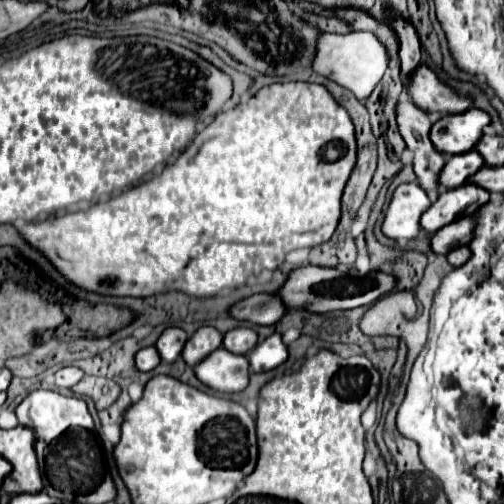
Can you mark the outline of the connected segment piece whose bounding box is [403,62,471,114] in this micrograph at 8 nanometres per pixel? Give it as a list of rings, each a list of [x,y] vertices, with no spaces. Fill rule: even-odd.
[[[423,62],[409,78],[403,78],[403,86],[411,96],[411,100],[425,112],[457,114],[465,112],[471,106],[469,98],[463,98],[457,92],[453,92],[449,86],[441,84],[435,72]]]

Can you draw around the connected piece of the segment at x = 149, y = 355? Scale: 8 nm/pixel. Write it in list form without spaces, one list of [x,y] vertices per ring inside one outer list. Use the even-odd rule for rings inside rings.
[[[149,346],[149,348],[143,348],[137,352],[135,356],[135,364],[141,372],[151,372],[153,368],[157,368],[161,362],[159,354],[157,354],[157,348],[155,346]]]

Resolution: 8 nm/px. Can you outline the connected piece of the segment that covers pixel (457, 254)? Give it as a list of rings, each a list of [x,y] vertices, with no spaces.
[[[459,246],[459,248],[455,248],[455,250],[451,250],[449,254],[447,254],[447,260],[449,260],[449,264],[451,266],[461,266],[461,264],[465,264],[467,262],[467,258],[469,258],[469,248],[467,246]]]

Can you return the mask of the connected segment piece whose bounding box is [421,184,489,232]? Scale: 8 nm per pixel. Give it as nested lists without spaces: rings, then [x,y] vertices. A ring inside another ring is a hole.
[[[463,184],[453,190],[443,190],[437,202],[431,204],[429,210],[425,210],[425,214],[421,216],[421,228],[425,232],[437,232],[457,218],[473,216],[487,200],[489,192],[475,184]]]

